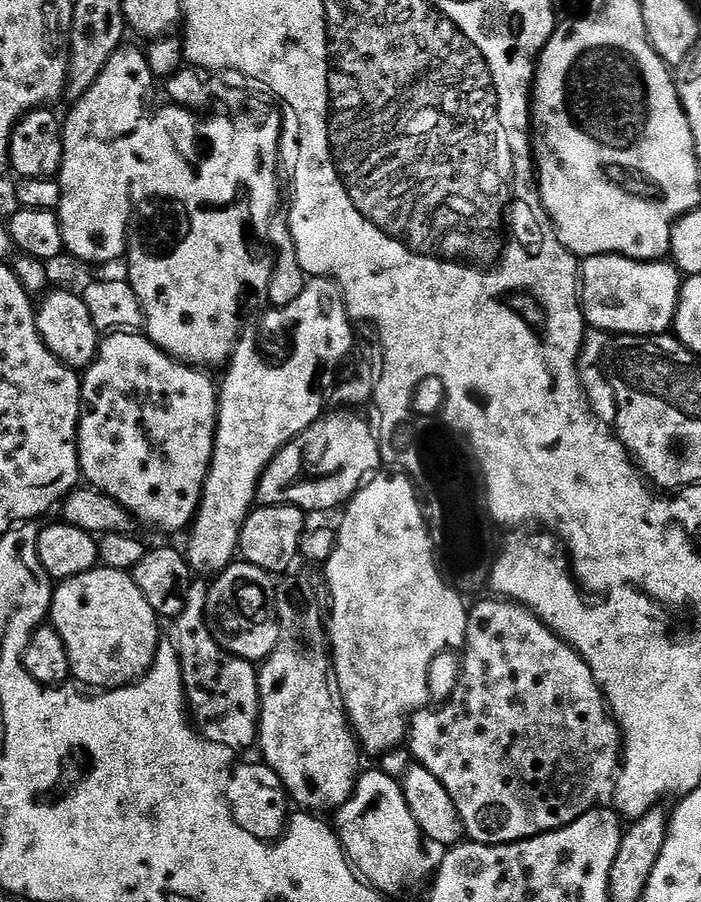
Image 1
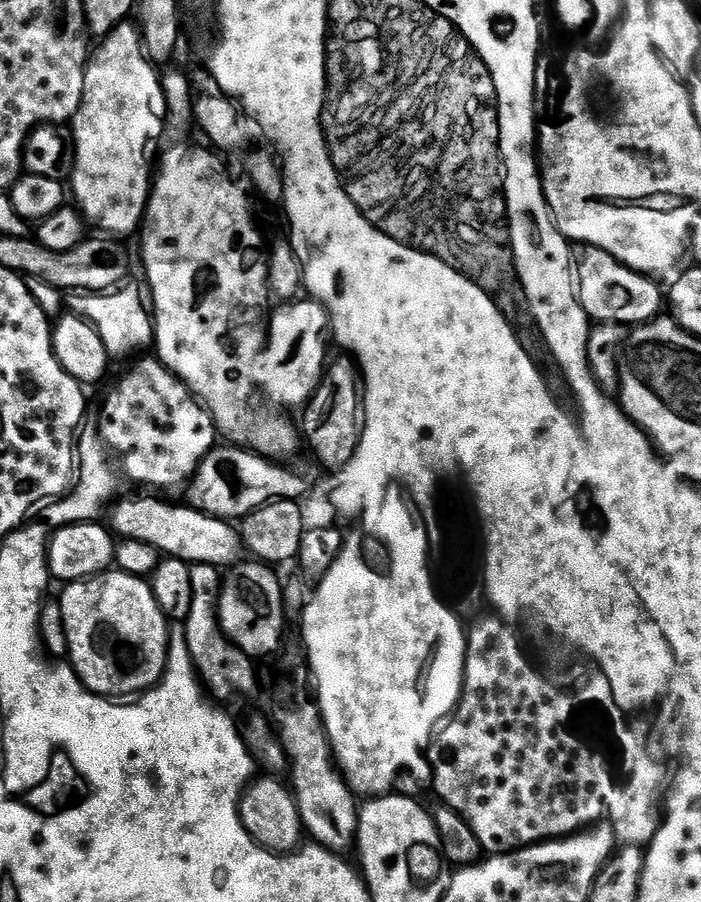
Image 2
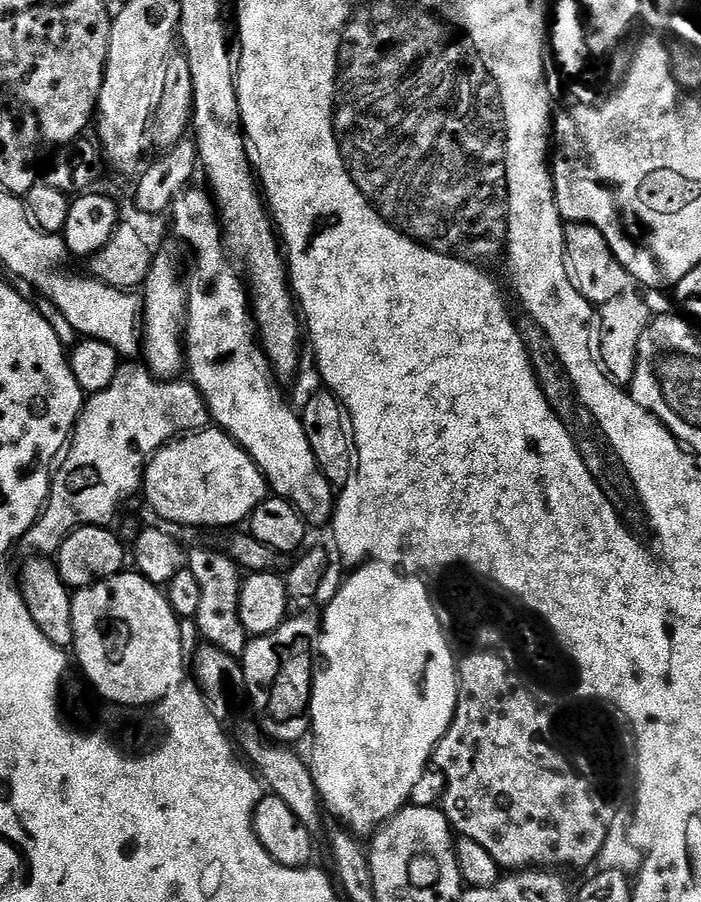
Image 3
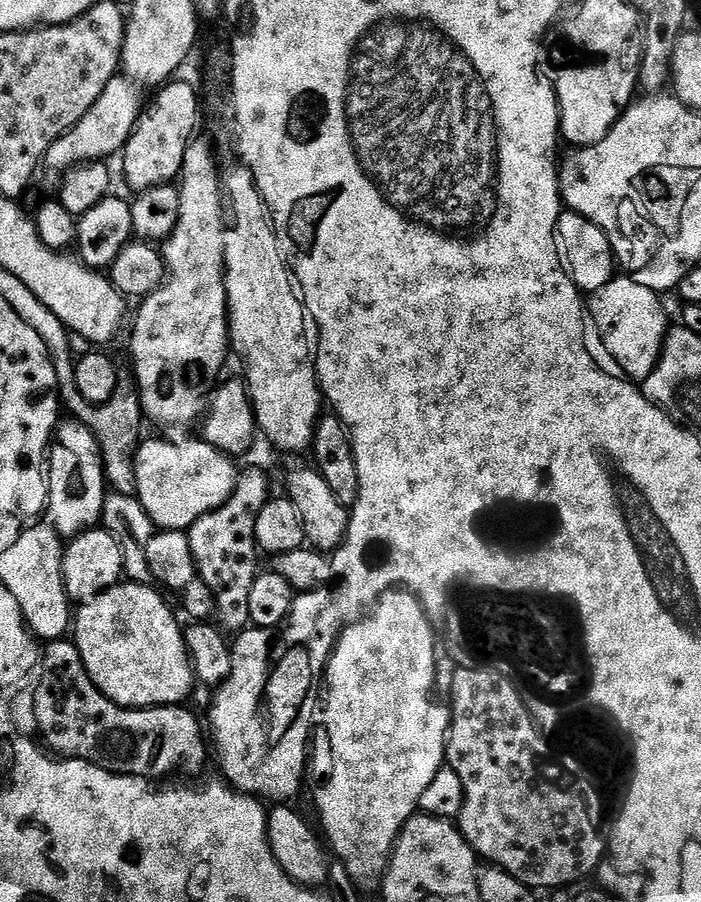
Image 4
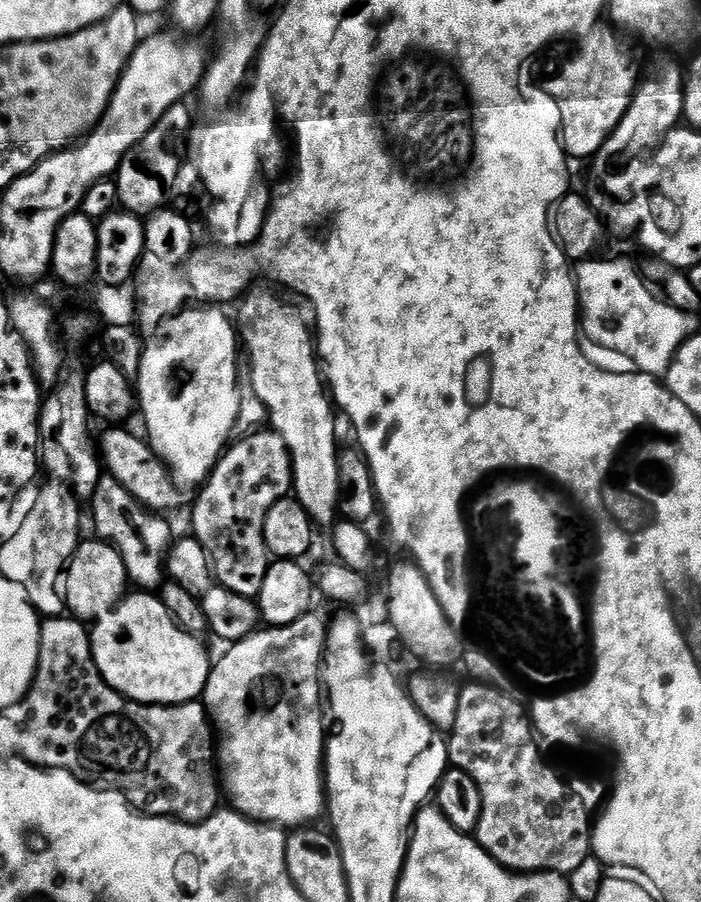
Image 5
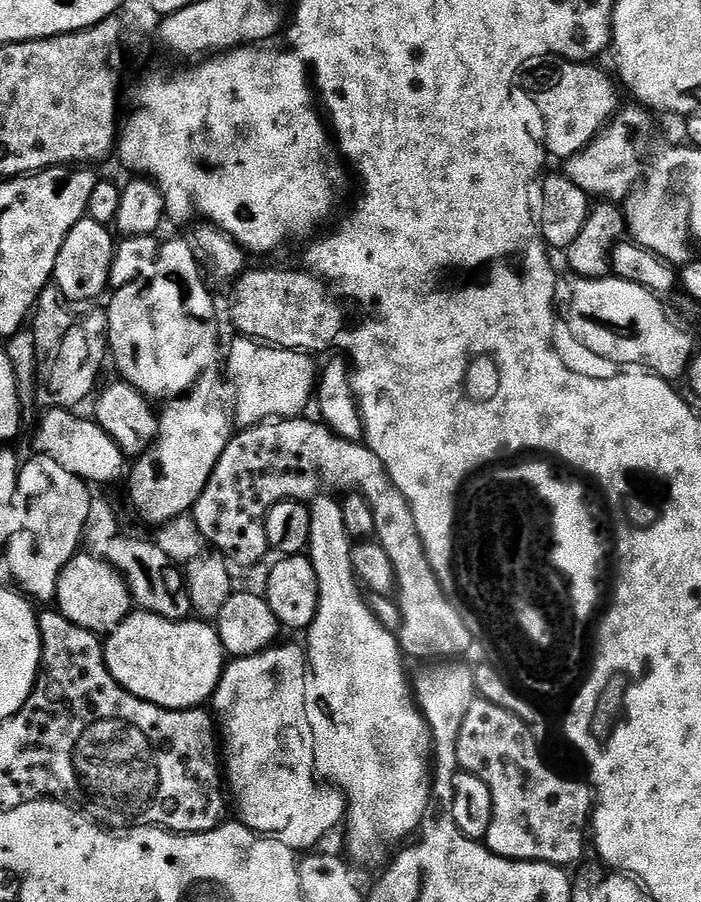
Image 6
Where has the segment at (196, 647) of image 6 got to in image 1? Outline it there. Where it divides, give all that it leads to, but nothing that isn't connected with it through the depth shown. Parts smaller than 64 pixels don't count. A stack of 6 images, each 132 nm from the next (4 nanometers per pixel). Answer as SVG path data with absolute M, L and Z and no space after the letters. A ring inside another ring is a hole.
M97 566L88 572L78 574L69 580L61 580L55 585L50 609L50 624L56 629L62 642L66 644L66 654L70 658L72 676L89 684L92 690L111 690L135 684L149 668L156 657L156 647L160 645L161 621L155 610L142 598L142 590L127 572Z

